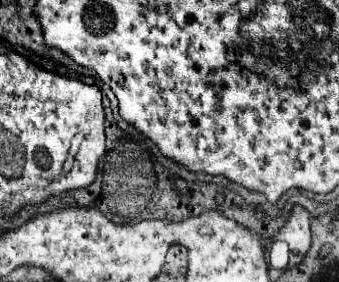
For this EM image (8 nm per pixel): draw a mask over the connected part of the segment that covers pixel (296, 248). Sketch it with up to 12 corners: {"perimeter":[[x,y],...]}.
{"perimeter":[[295,206],[285,226],[267,240],[289,244],[289,266],[311,246],[309,212]]}

